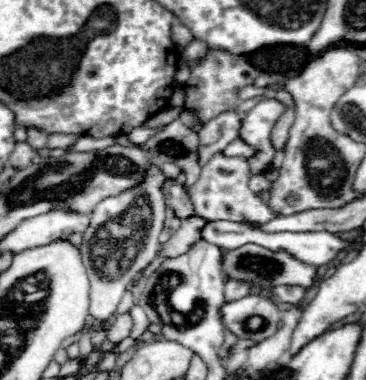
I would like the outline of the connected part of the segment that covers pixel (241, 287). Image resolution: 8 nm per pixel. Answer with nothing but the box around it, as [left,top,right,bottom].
[224,280,254,300]

